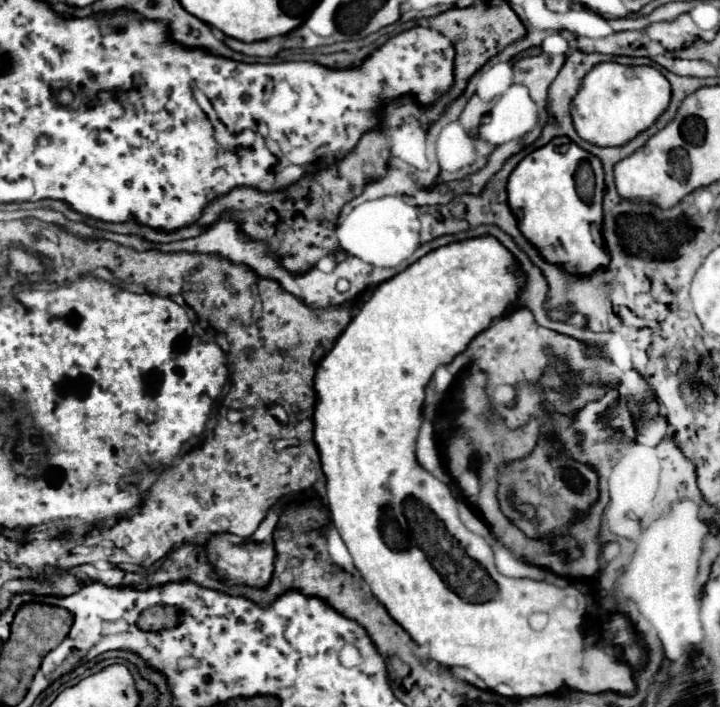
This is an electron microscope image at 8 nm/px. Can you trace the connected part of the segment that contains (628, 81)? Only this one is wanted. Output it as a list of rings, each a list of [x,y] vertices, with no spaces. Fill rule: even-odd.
[[[597,63],[573,97],[573,125],[581,139],[599,147],[617,147],[651,127],[671,99],[669,81],[655,67]]]

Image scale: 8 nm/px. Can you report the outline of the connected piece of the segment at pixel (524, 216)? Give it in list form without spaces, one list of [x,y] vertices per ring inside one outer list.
[[[555,137],[547,145],[531,151],[513,169],[507,179],[507,195],[521,233],[541,251],[543,257],[551,263],[563,265],[569,273],[589,275],[599,267],[607,267],[609,255],[601,241],[601,203],[585,201],[575,193],[575,171],[581,161],[589,161],[595,181],[603,183],[601,161],[595,155],[587,153],[567,137]]]

